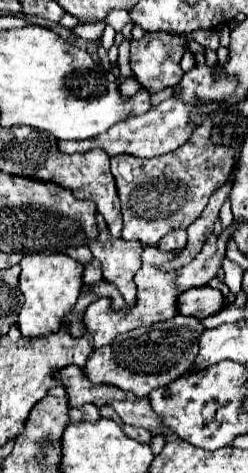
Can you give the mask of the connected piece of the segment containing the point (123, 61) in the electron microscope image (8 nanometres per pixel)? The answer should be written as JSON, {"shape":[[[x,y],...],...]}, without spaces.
{"shape":[[[124,38],[121,46],[119,46],[119,52],[118,52],[118,69],[120,71],[120,74],[122,76],[126,77],[134,77],[133,72],[130,68],[130,41],[126,38]]]}

